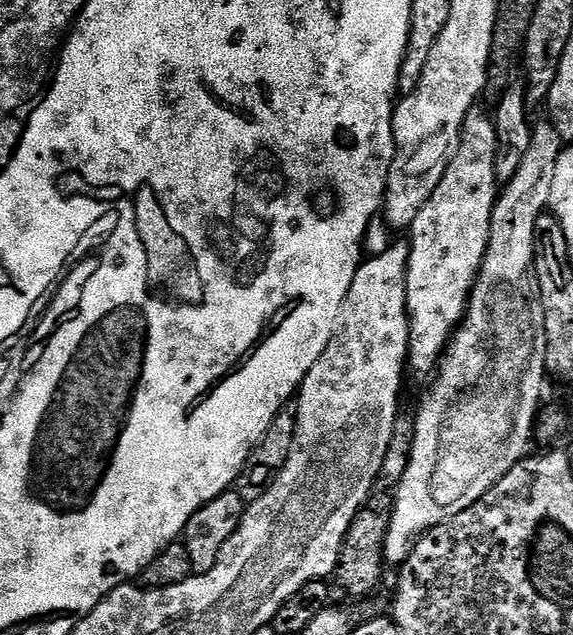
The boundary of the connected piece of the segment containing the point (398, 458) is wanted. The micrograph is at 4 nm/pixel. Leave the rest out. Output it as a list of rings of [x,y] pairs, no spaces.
[[[397,412],[394,423],[394,435],[390,439],[390,447],[386,447],[386,459],[382,459],[382,471],[376,476],[376,488],[366,499],[366,503],[358,511],[354,523],[344,540],[340,552],[340,563],[336,566],[335,580],[344,584],[344,589],[352,597],[368,597],[380,585],[380,576],[386,570],[384,559],[384,540],[392,518],[392,492],[398,487],[402,475],[406,475],[406,467],[410,463],[412,440],[416,434],[416,418],[411,412]]]

